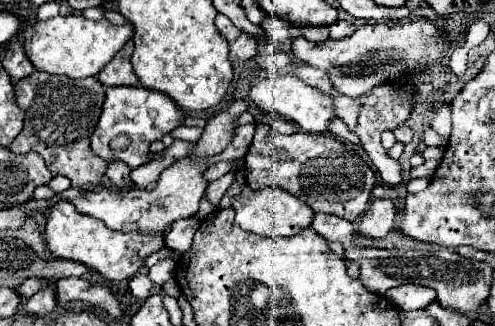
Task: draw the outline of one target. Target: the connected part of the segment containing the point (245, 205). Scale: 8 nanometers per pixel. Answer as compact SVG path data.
M242 187L240 195L232 197L232 209L236 211L236 223L250 233L258 235L270 235L270 237L284 237L284 235L294 235L300 229L308 227L312 221L314 211L298 201L294 195L286 193L282 187L266 187L266 189L250 189Z

